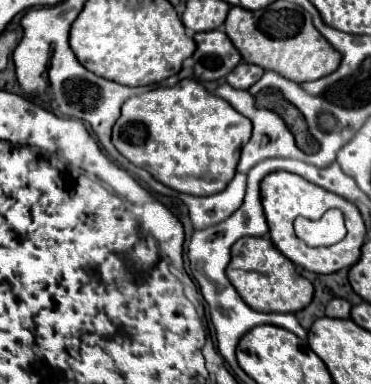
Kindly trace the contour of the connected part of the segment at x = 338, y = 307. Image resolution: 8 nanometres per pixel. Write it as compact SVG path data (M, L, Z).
M331 299L325 307L325 315L337 317L337 319L349 319L349 311L351 311L351 305L345 299Z

